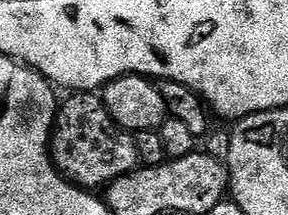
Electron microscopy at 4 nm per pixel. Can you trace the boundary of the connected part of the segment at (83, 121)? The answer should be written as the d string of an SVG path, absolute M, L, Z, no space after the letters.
M75 92L66 97L57 109L57 120L49 138L49 151L58 172L82 190L101 190L128 172L136 172L139 161L134 133L117 127L105 109L104 99L91 92Z

